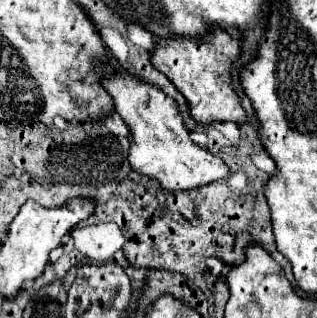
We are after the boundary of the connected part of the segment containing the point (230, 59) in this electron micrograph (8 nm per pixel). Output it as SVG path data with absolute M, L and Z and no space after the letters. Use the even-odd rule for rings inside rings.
M214 31L206 41L196 39L166 39L160 41L156 51L152 53L152 65L162 71L176 89L186 97L190 103L192 117L200 125L212 125L212 123L246 123L246 111L236 95L236 89L232 87L232 75L230 69L234 61L240 55L240 41L230 37L226 31Z

